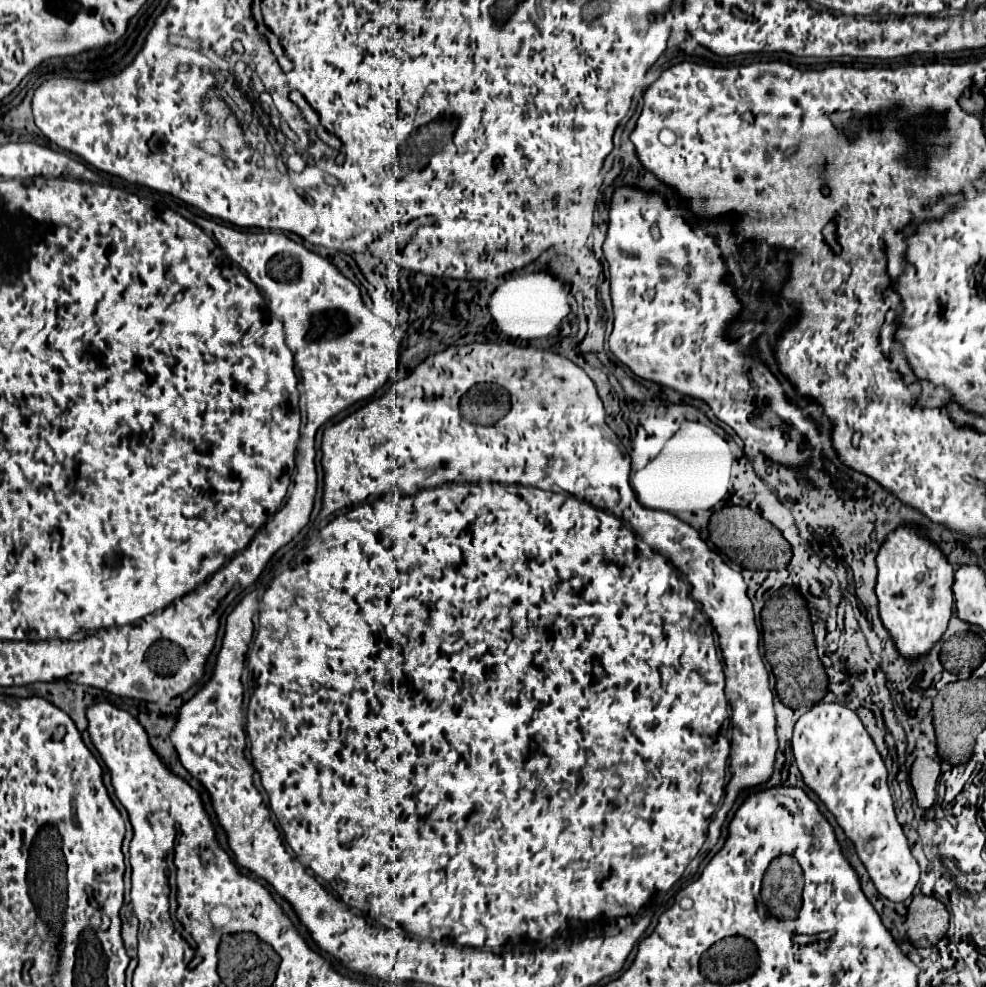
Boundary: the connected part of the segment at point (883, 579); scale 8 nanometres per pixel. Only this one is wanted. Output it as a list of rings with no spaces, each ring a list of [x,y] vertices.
[[[898,529],[898,533],[890,533],[876,557],[876,563],[880,619],[890,633],[896,651],[906,661],[928,655],[930,649],[942,639],[952,617],[954,569],[946,565],[946,557],[938,553],[938,547],[930,545],[930,541],[922,541],[914,529]]]

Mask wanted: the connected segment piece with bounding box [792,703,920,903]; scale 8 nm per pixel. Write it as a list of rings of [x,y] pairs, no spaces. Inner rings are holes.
[[[816,703],[796,721],[792,749],[804,783],[822,799],[826,809],[836,817],[838,825],[844,829],[846,837],[854,843],[856,853],[864,863],[876,891],[894,903],[906,901],[920,879],[920,867],[914,855],[910,853],[910,845],[900,823],[896,821],[892,795],[888,789],[888,771],[884,767],[884,761],[876,751],[876,745],[866,733],[858,715],[838,703]]]

